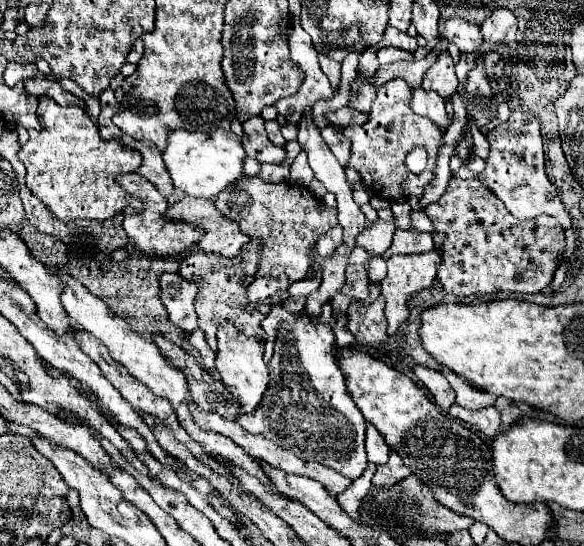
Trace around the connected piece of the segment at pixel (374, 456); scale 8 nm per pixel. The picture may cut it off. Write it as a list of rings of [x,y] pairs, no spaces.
[[[367,424],[367,438],[365,438],[365,446],[367,446],[367,456],[369,462],[373,464],[385,464],[387,456],[389,456],[389,446],[385,444],[383,436]]]

